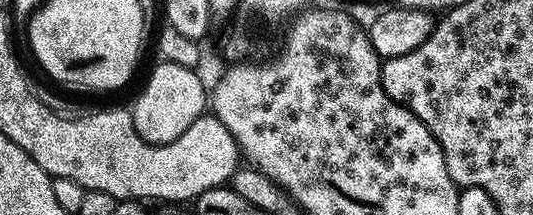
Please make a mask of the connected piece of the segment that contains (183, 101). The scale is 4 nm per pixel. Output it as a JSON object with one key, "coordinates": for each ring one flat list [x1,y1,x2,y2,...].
{"coordinates":[[166,61,157,63,150,71,137,102,131,105,133,122,143,140,152,145,166,145,179,139,195,119,202,117,207,109,207,85,205,89,199,74,197,69,179,67]]}

